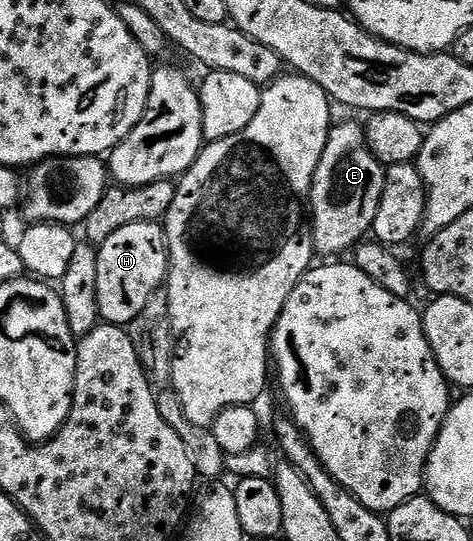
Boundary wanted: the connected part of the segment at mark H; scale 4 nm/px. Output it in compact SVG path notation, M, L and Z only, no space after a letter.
M138 222L125 224L125 228L117 228L98 248L97 256L97 308L100 319L112 326L130 327L137 312L148 309L152 305L151 297L160 293L167 280L167 231L159 222Z

